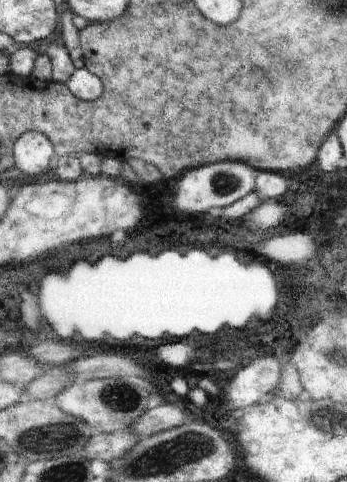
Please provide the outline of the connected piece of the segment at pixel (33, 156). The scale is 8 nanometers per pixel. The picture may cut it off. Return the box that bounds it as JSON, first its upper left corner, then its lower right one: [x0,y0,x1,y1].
[16,132,56,175]

